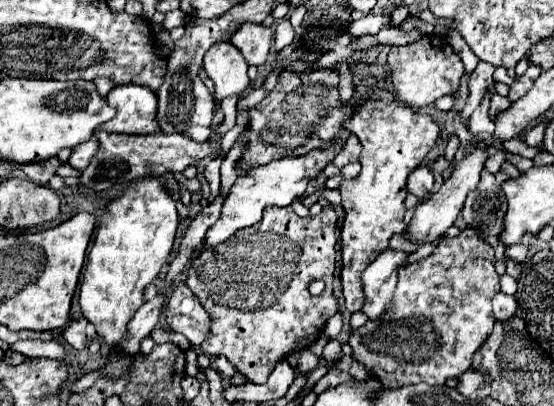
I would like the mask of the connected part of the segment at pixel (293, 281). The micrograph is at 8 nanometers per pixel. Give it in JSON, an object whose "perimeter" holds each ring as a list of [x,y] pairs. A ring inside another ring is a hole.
{"perimeter":[[[328,205],[318,217],[300,219],[292,207],[270,206],[264,209],[260,225],[242,229],[224,245],[200,249],[188,267],[186,285],[192,289],[200,305],[212,317],[210,335],[202,341],[202,353],[224,355],[248,381],[264,383],[276,361],[302,347],[310,347],[326,321],[338,311],[332,295],[332,279],[336,269],[336,213]],[[268,241],[268,261],[252,261],[248,245],[264,249]],[[292,245],[292,249],[288,249]],[[314,279],[326,283],[326,291],[318,297],[310,295],[308,285]]]}

